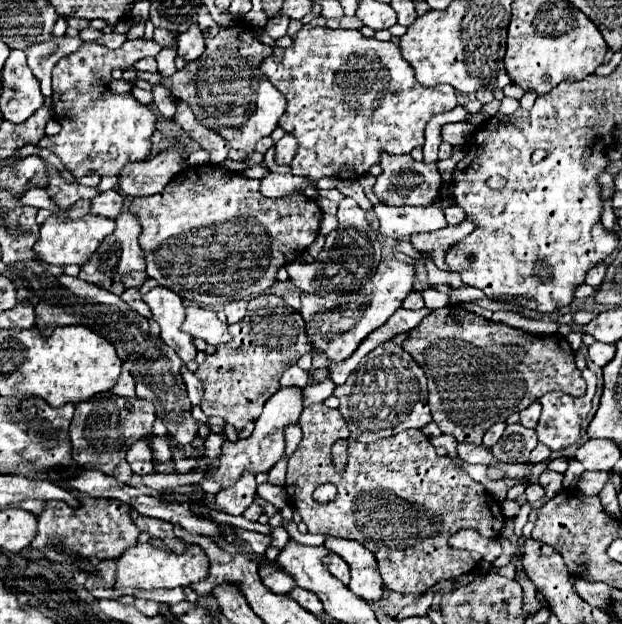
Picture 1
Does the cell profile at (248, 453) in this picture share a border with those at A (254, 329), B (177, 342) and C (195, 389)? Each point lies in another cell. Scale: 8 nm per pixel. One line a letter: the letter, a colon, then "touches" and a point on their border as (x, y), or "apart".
A: touches (260, 415)
B: apart
C: apart

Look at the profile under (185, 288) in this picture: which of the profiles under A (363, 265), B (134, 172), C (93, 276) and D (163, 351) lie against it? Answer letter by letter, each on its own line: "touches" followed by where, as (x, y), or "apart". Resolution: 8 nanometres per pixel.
A: touches (293, 261)
B: touches (163, 188)
C: touches (138, 237)
D: apart

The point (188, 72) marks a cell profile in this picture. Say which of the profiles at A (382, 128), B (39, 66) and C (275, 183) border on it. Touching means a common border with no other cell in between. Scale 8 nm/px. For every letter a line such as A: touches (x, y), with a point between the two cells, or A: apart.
A: touches (273, 86)
B: apart
C: apart

